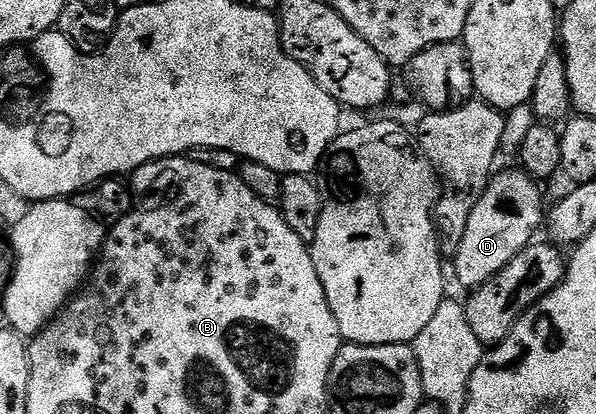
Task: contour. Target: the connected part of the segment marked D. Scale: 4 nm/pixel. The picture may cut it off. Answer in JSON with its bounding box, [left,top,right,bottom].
[452,166,547,290]

